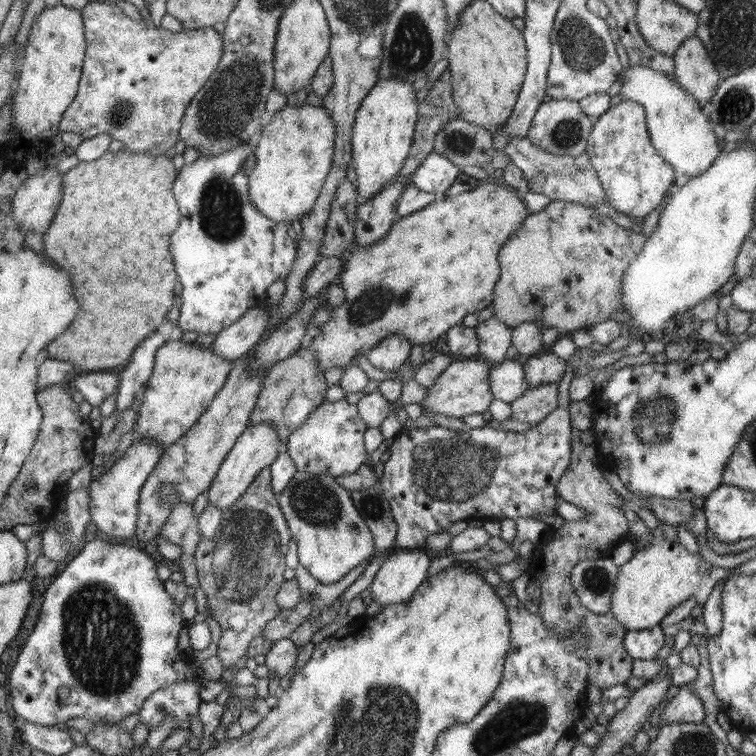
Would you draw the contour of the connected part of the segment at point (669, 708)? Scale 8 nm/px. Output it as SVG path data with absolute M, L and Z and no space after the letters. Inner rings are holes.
M690 684L682 685L678 694L666 705L660 714L660 723L657 727L650 727L648 734L653 741L659 733L660 727L666 723L702 723L706 710L700 698L692 691Z

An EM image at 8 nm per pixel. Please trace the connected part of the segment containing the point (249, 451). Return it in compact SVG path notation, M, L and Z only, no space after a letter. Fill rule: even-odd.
M270 424L249 425L240 434L240 438L236 440L236 444L232 446L232 450L226 455L220 468L216 471L208 489L208 504L214 504L220 512L234 506L256 478L256 475L273 463L283 447L284 445L280 444L280 440L278 440L278 434L274 432L274 426L270 426Z

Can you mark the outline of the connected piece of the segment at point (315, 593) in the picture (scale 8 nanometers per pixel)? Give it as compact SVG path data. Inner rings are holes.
M368 559L363 560L350 572L347 572L338 582L332 584L324 584L316 580L307 568L299 564L295 568L295 579L298 581L302 599L308 601L314 609L319 608L322 610L326 606L332 605L334 600L341 596L344 590L354 584L354 581L364 572L369 562L370 560Z

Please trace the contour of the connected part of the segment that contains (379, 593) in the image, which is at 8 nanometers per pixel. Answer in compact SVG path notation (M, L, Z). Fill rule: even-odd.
M396 550L382 563L370 587L381 607L406 602L428 576L430 558L424 550Z

